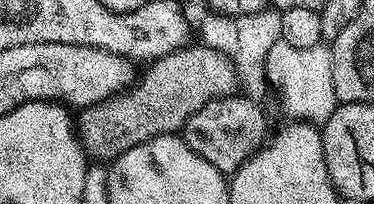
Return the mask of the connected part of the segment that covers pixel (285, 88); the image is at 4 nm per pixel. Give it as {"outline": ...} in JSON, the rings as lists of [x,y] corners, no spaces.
{"outline":[[[276,39],[269,44],[263,63],[266,80],[271,86],[278,85],[280,101],[289,118],[323,123],[333,114],[338,102],[334,95],[332,50],[327,44],[298,48]]]}

